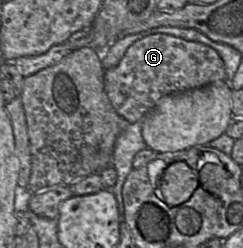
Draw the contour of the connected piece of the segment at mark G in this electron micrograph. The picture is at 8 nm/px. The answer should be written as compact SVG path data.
M158 33L135 41L119 64L105 70L105 92L118 115L129 123L141 121L165 95L226 81L225 65L211 47Z

